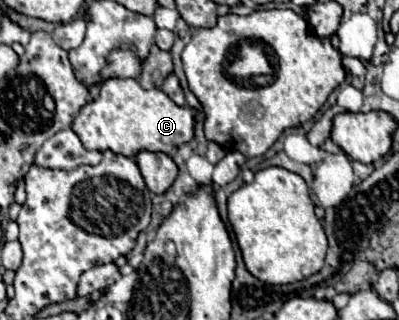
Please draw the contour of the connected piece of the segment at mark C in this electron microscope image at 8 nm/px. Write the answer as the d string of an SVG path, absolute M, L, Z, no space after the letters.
M108 79L100 87L100 97L80 109L72 129L86 149L110 149L124 157L136 157L140 151L170 153L172 147L194 139L196 113L194 107L176 105L160 89L142 89L136 79Z

